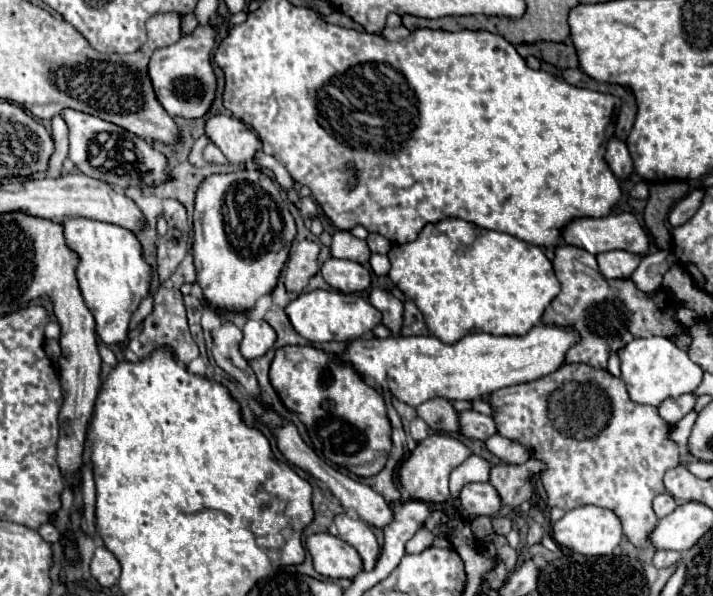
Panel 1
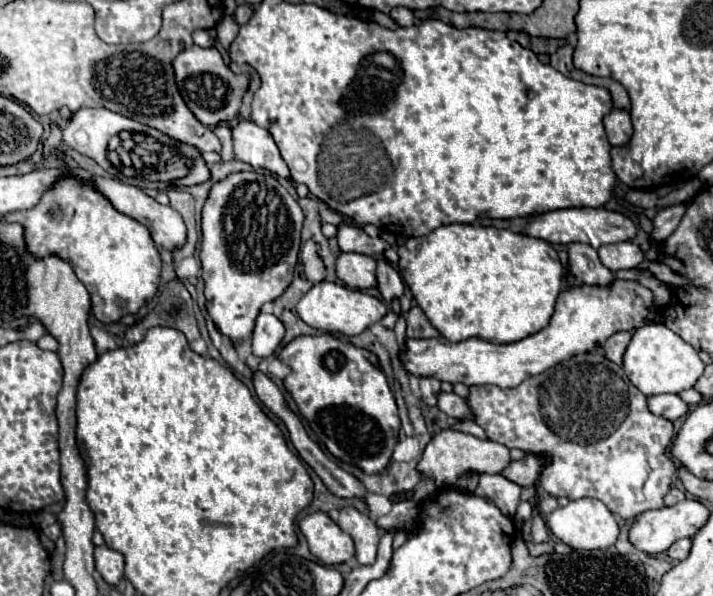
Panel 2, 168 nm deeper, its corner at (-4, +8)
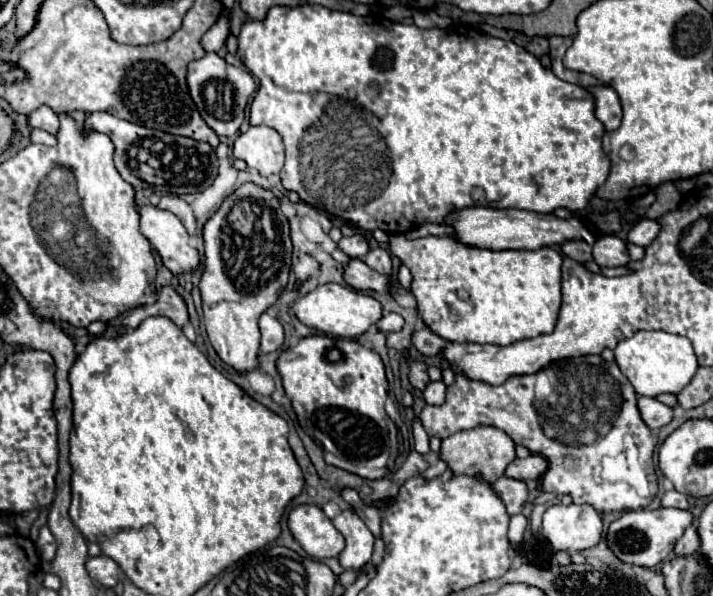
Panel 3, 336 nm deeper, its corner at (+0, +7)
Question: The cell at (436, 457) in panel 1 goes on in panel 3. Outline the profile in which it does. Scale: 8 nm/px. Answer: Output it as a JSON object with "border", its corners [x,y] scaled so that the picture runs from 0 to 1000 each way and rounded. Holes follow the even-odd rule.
{"border":[[[670,713],[665,720],[642,723],[620,740],[620,757],[617,767],[628,777],[628,784],[637,794],[651,794],[651,797],[668,797],[673,794],[684,810],[698,807],[707,797],[707,787],[712,777],[724,770],[724,747],[721,740],[698,716],[690,713]]]}

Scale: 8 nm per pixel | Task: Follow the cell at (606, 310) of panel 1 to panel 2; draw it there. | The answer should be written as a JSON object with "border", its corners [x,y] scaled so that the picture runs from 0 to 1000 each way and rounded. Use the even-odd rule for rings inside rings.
{"border":[[[827,409],[797,413],[797,456],[791,463],[791,487],[811,480],[858,480],[864,463],[842,443],[839,423]]]}

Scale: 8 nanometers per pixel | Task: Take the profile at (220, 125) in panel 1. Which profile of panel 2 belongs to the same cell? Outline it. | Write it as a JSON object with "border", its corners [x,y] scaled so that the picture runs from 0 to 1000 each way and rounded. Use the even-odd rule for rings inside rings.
{"border":[[[337,201],[325,211],[328,262],[356,282],[373,282],[396,299],[407,299],[407,285],[393,265],[393,255],[379,232],[379,221],[356,208],[353,201]]]}

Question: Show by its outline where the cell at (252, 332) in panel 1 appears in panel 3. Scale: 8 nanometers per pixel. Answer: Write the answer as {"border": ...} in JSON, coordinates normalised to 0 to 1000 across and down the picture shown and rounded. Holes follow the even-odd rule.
{"border":[[[370,525],[365,532],[365,562],[367,562],[367,572],[365,572],[365,589],[367,592],[381,592],[381,589],[393,586],[396,576],[398,576],[393,539],[379,532],[376,525]]]}

